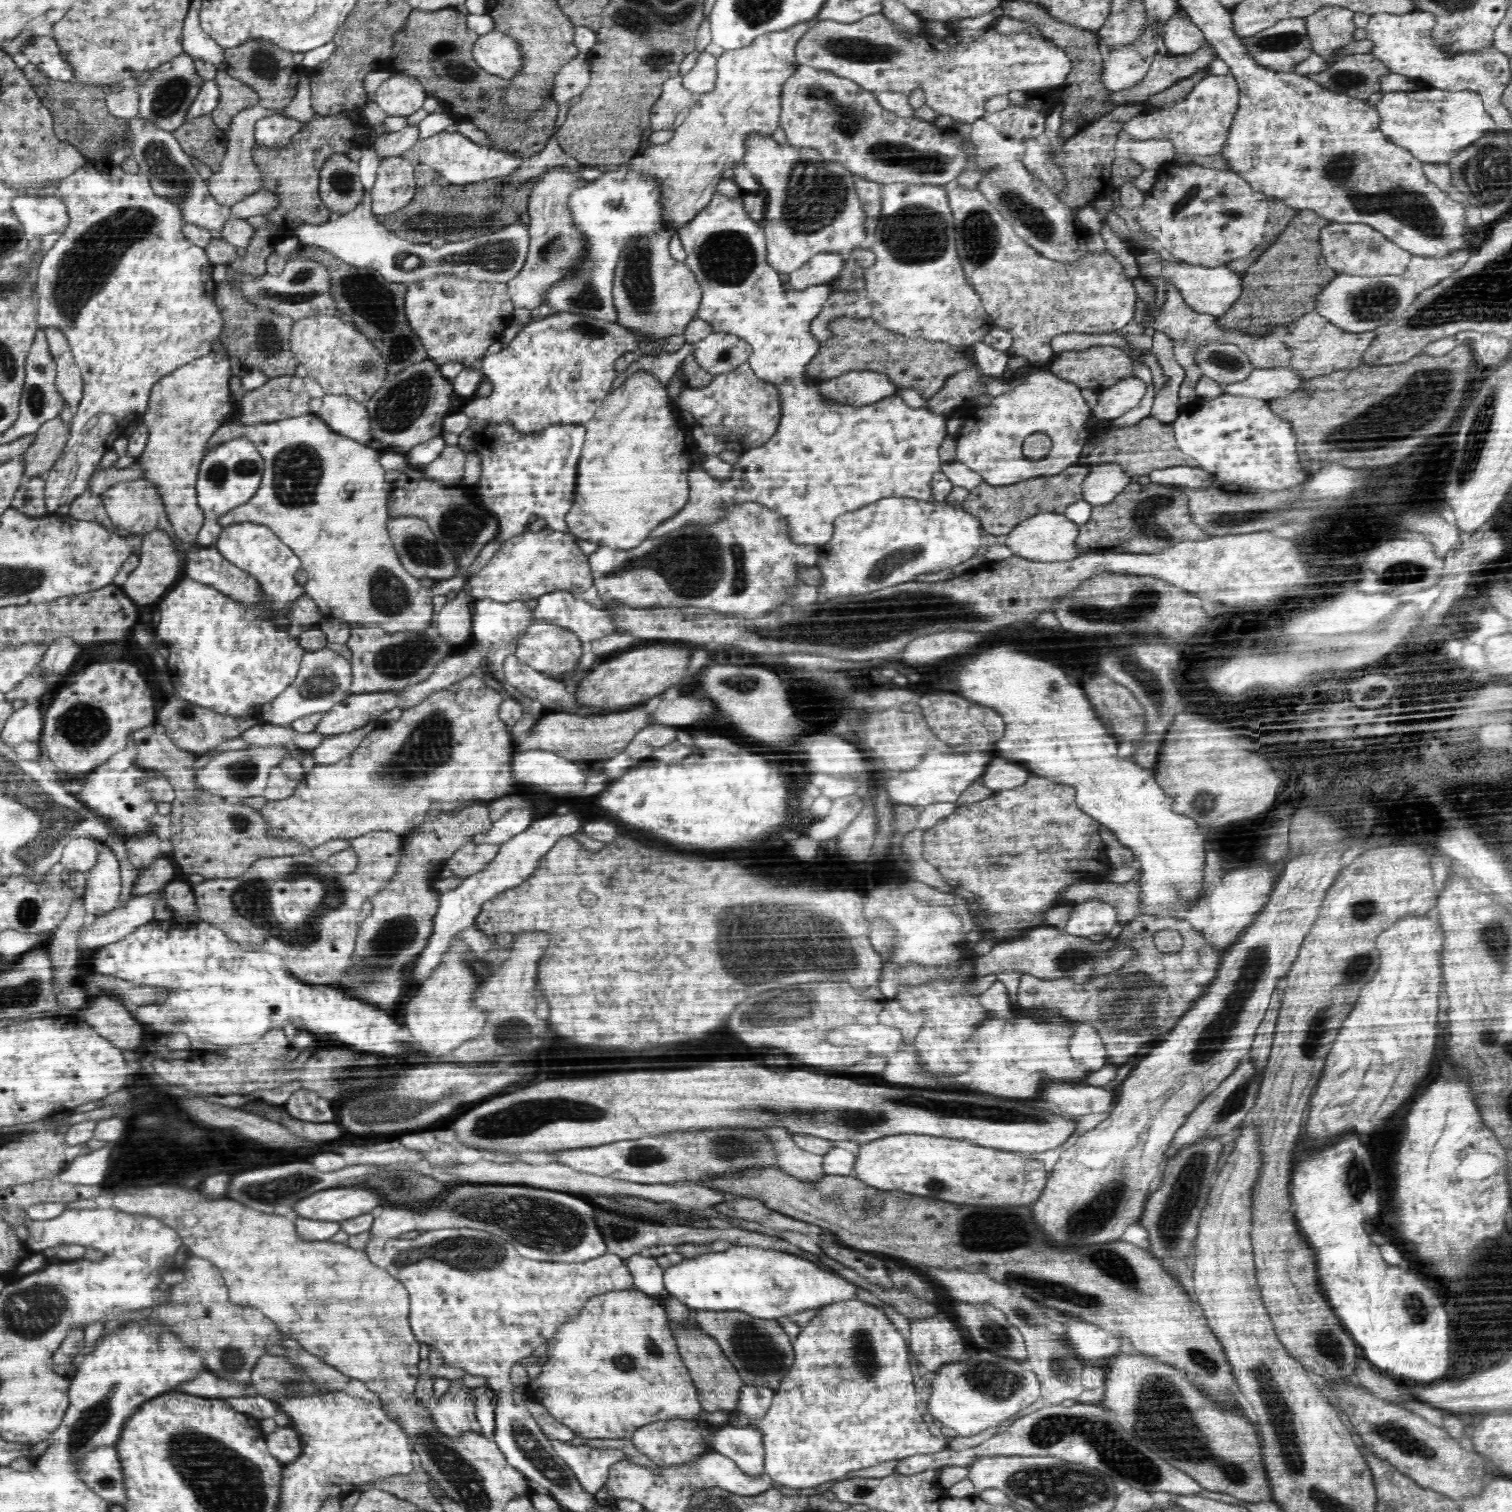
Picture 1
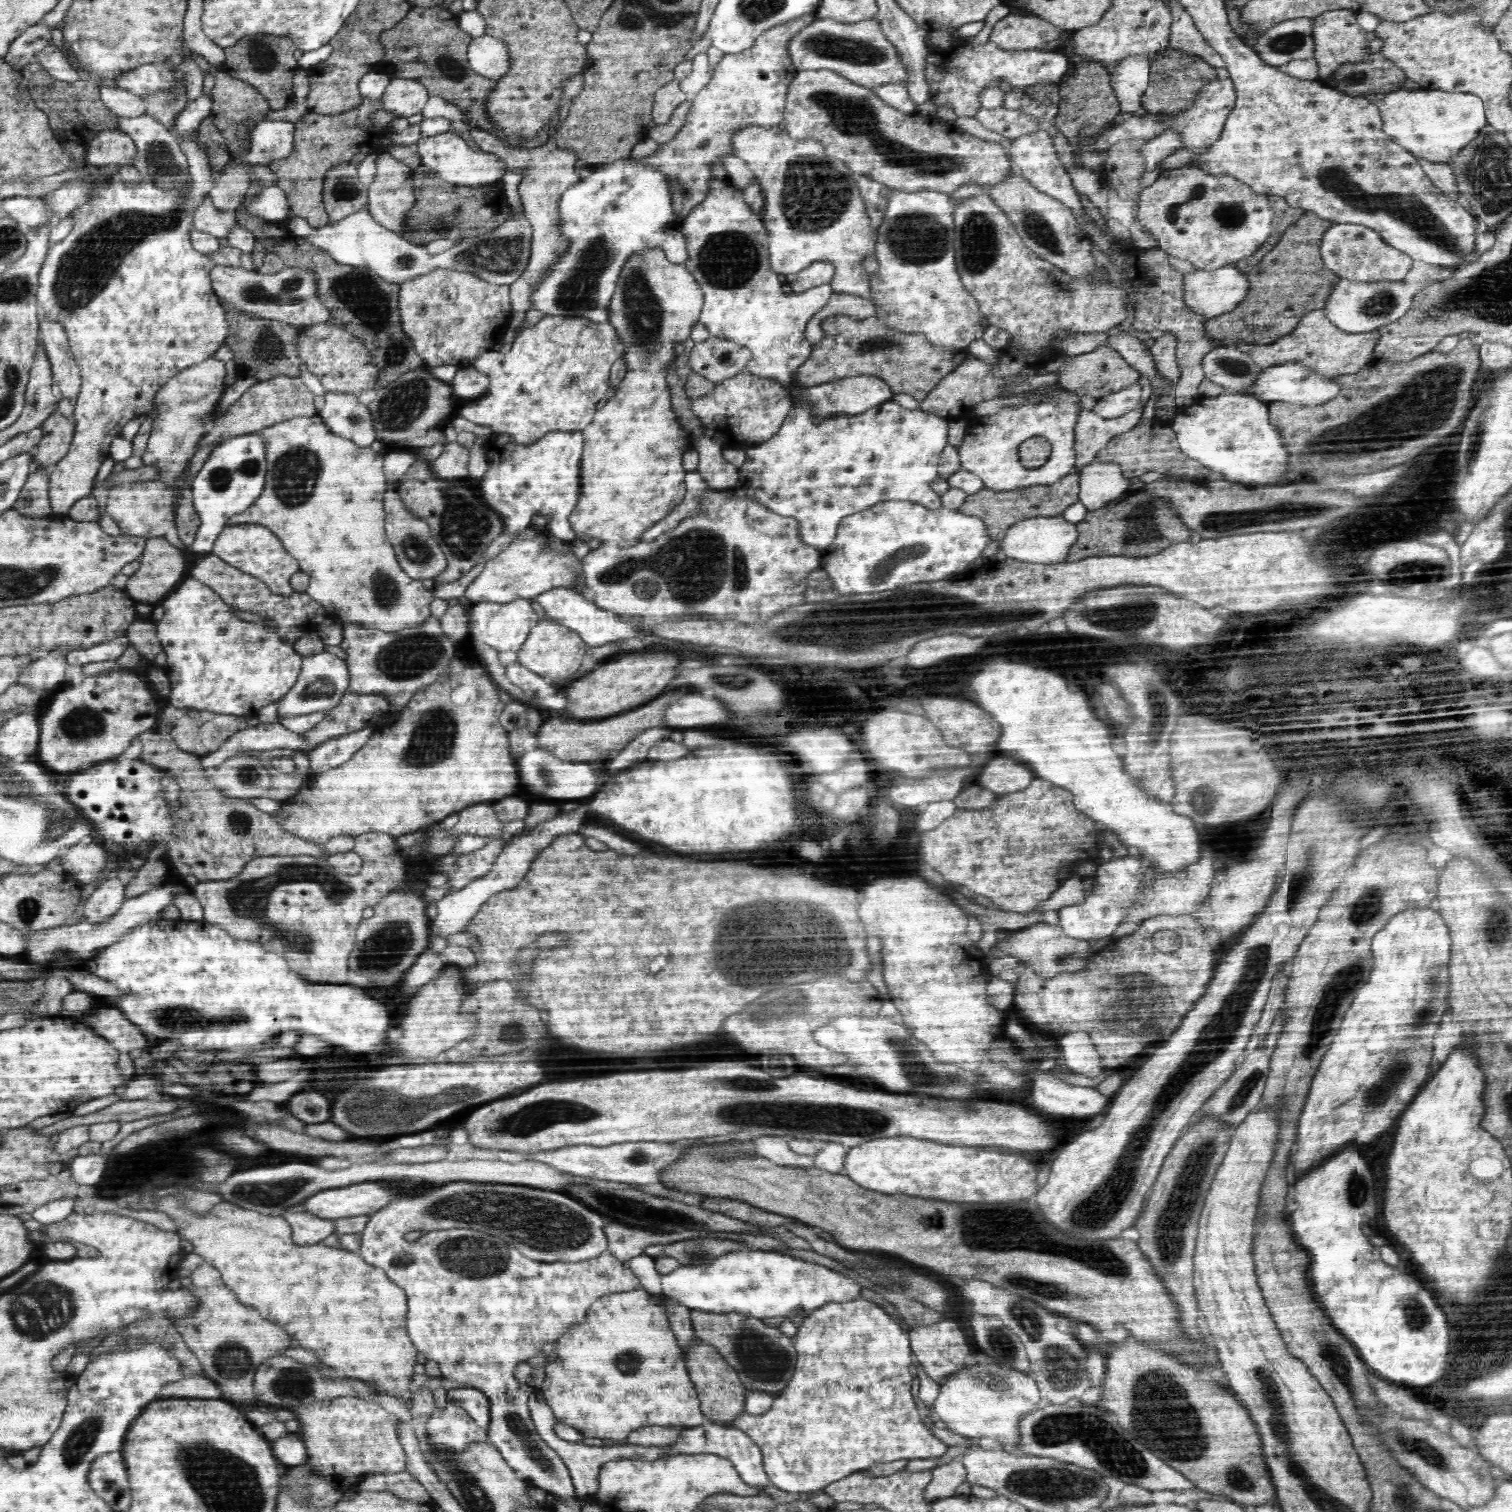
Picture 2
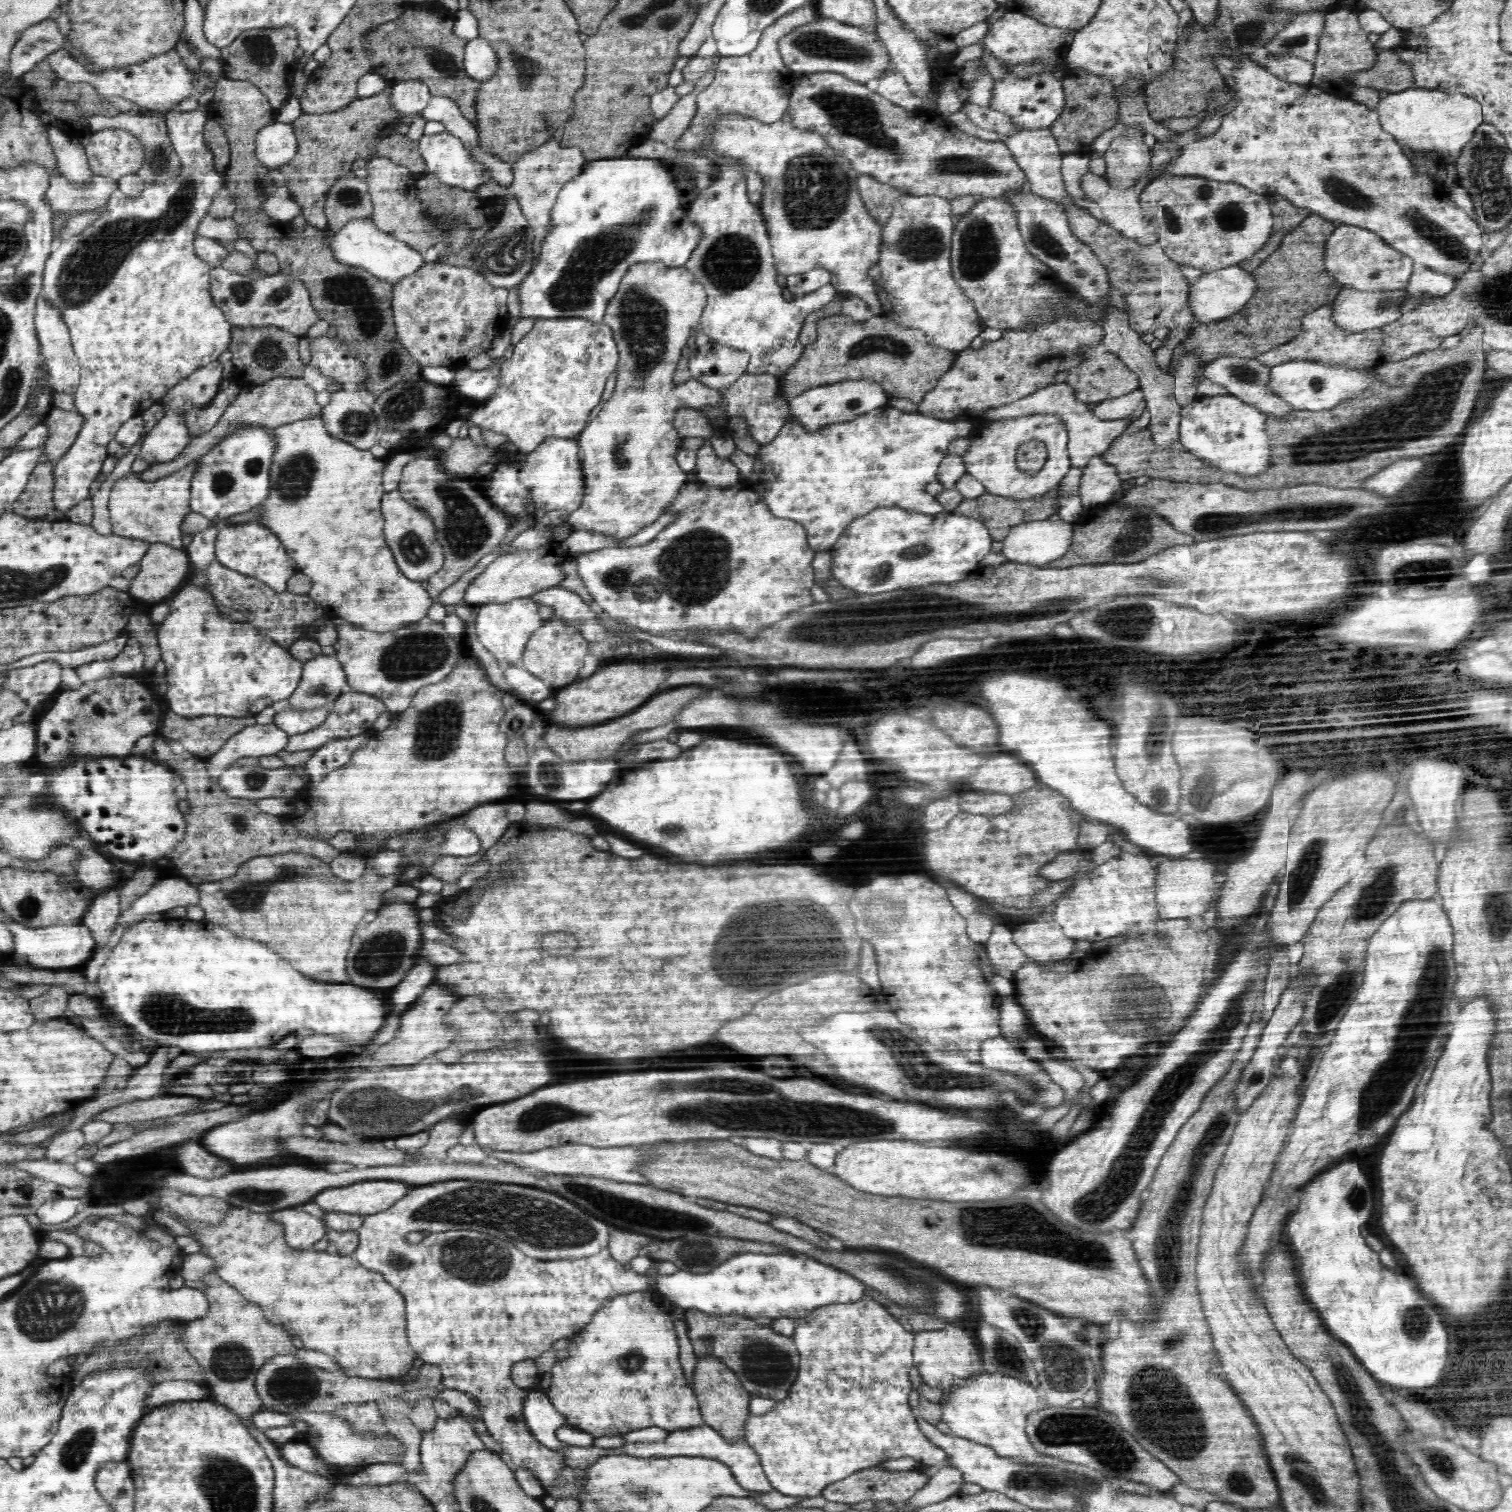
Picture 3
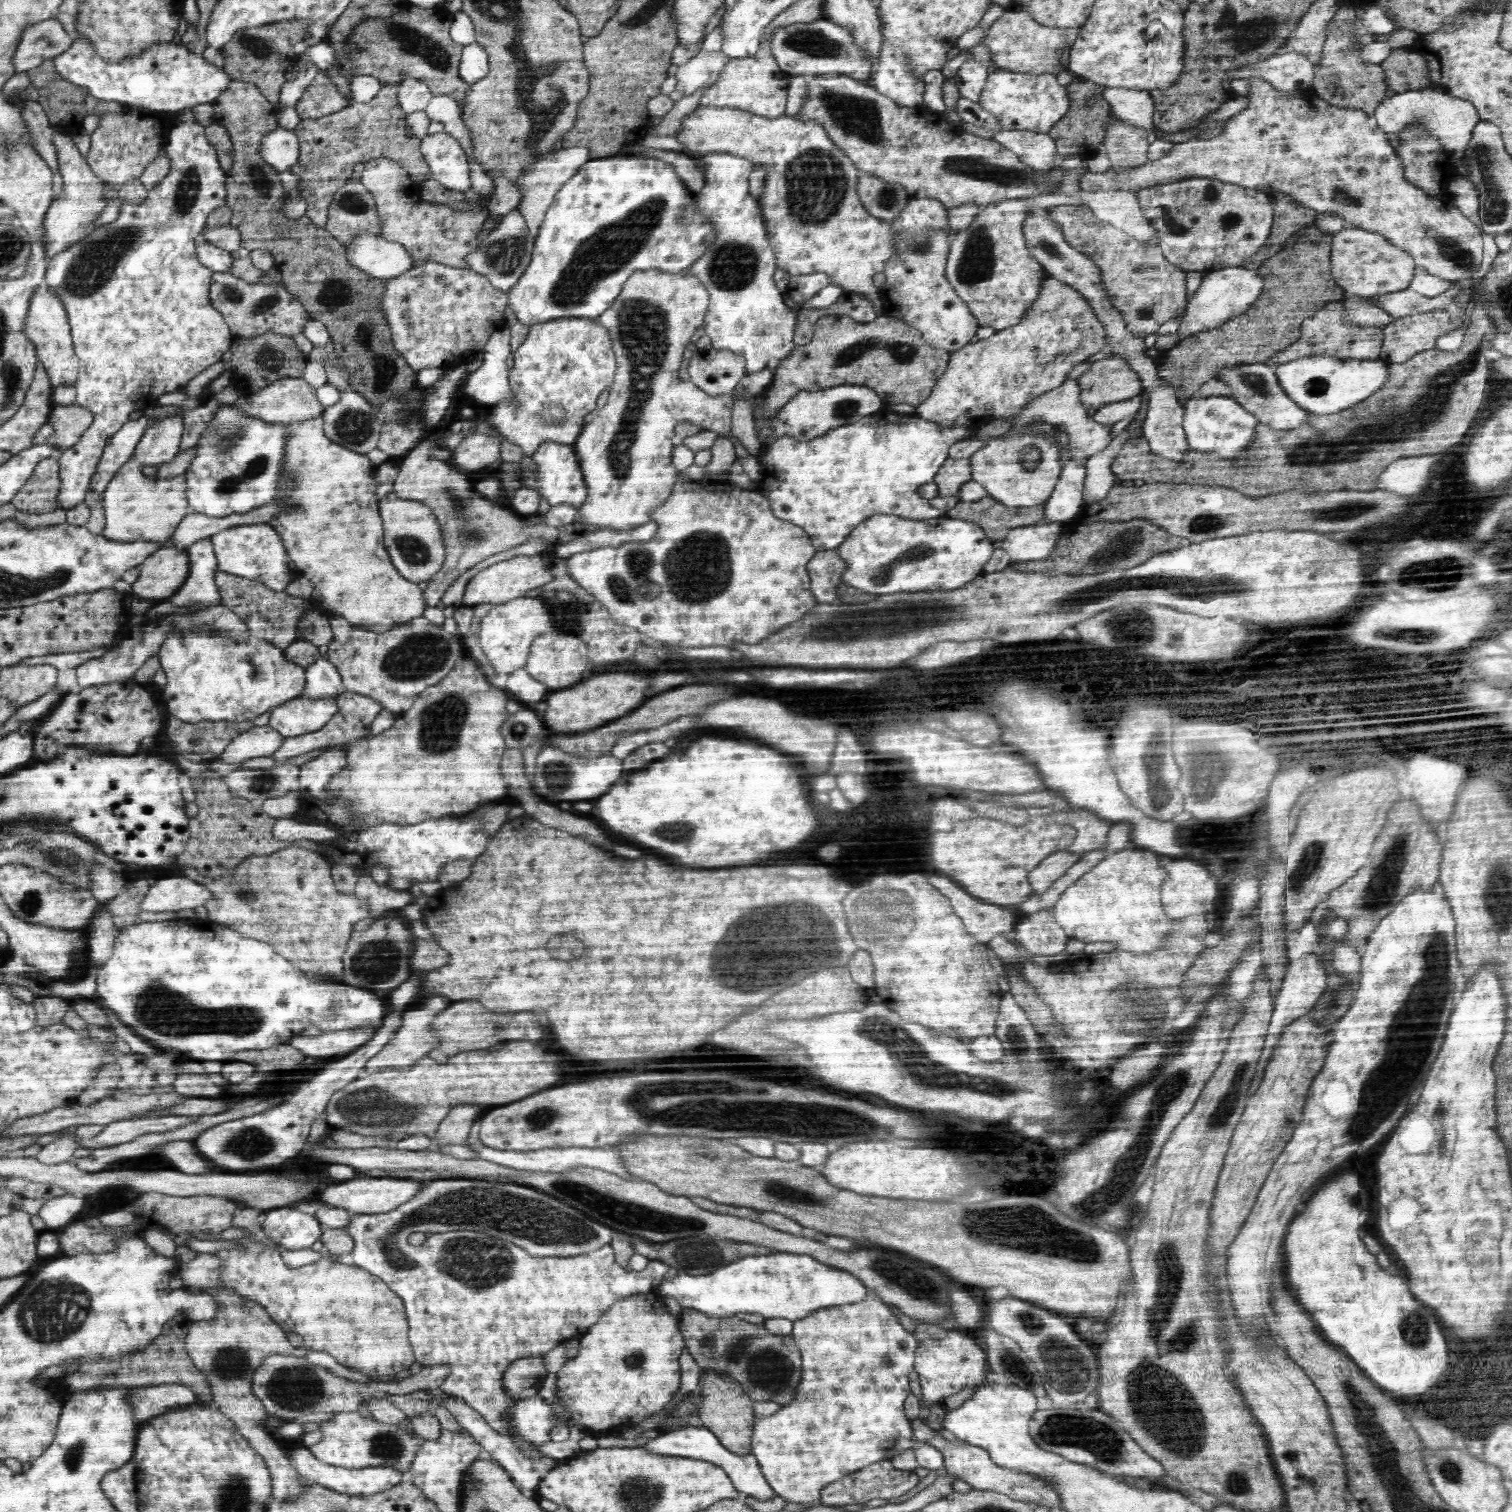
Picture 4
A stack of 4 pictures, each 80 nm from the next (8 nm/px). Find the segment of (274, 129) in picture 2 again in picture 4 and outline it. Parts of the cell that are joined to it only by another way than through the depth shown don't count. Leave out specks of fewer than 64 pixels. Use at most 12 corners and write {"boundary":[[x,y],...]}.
{"boundary":[[278,128],[261,145],[261,156],[279,174],[297,164],[295,131]]}

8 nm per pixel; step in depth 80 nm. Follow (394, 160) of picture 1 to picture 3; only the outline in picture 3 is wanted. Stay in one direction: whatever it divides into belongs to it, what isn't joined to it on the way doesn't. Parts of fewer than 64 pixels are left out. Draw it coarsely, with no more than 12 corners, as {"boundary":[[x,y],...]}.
{"boundary":[[380,156],[365,183],[372,221],[423,255],[472,243],[463,224],[441,232],[423,212],[417,179]]}

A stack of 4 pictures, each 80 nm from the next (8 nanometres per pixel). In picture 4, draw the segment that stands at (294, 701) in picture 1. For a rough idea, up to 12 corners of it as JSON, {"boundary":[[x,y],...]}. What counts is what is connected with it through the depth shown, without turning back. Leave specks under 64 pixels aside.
{"boundary":[[321,656],[306,666],[298,697],[323,699],[344,692],[337,668]]}

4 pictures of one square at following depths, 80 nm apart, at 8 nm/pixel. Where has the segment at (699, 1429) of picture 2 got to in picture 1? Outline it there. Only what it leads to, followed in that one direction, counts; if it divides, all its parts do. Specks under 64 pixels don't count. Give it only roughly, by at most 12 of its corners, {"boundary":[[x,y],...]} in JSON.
{"boundary":[[722,1425],[714,1455],[758,1475],[764,1468],[761,1432]]}

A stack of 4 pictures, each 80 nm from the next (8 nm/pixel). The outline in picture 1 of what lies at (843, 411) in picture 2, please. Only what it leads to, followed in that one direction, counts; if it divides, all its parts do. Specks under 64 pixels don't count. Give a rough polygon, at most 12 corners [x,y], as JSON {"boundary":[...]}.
{"boundary":[[850,370],[819,383],[835,402],[866,406],[897,392],[882,371]]}

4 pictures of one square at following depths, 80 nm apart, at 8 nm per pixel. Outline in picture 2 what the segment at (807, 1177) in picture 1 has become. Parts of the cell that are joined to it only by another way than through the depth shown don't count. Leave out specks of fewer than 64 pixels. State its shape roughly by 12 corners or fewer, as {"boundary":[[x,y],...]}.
{"boundary":[[779,1136],[752,1139],[756,1155],[778,1166],[816,1168],[816,1158],[796,1155]]}

